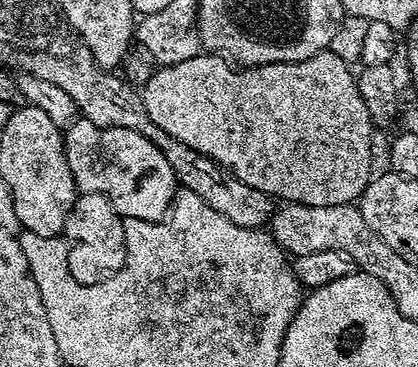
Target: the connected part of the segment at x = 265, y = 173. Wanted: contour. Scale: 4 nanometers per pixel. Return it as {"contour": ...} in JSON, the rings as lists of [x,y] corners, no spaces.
{"contour":[[[333,50],[320,52],[303,62],[294,64],[259,64],[256,66],[234,66],[228,59],[222,58],[220,55],[202,54],[195,58],[187,58],[187,62],[158,67],[154,71],[153,77],[143,86],[143,99],[151,122],[155,122],[155,126],[159,126],[159,130],[163,130],[169,136],[179,138],[179,142],[191,146],[191,150],[195,150],[203,156],[210,156],[215,162],[229,168],[240,180],[247,182],[247,186],[255,186],[255,190],[263,190],[263,194],[281,202],[306,204],[307,206],[352,204],[360,201],[366,186],[375,175],[375,169],[373,169],[373,127],[375,127],[373,113],[370,112],[369,103],[365,101],[365,96],[361,92],[360,86],[357,85],[355,72],[352,72],[345,65],[344,58],[336,56]]]}

